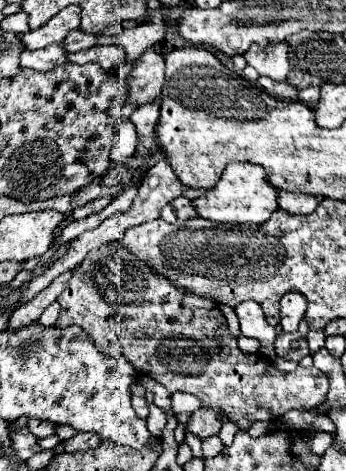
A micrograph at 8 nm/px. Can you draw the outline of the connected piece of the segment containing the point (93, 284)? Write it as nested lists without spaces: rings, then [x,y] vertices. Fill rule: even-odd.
[[[113,241],[107,243],[105,247],[99,247],[97,251],[91,251],[77,267],[67,289],[59,295],[61,313],[55,325],[57,327],[79,325],[93,339],[95,347],[101,353],[109,357],[125,355],[137,367],[137,371],[151,373],[151,377],[159,381],[171,395],[175,391],[185,391],[199,397],[201,409],[191,415],[187,431],[201,439],[219,434],[221,413],[225,413],[241,429],[247,429],[253,421],[269,421],[281,417],[291,409],[311,409],[325,401],[329,383],[317,367],[297,367],[297,371],[293,373],[283,373],[275,369],[275,365],[261,359],[261,355],[243,353],[237,347],[237,339],[229,335],[225,315],[221,311],[185,309],[181,307],[181,299],[183,291],[175,291],[171,283],[165,283],[165,279],[157,279],[151,267],[145,267],[145,263],[133,259],[133,255],[129,255],[129,251],[121,247],[121,243]]]

